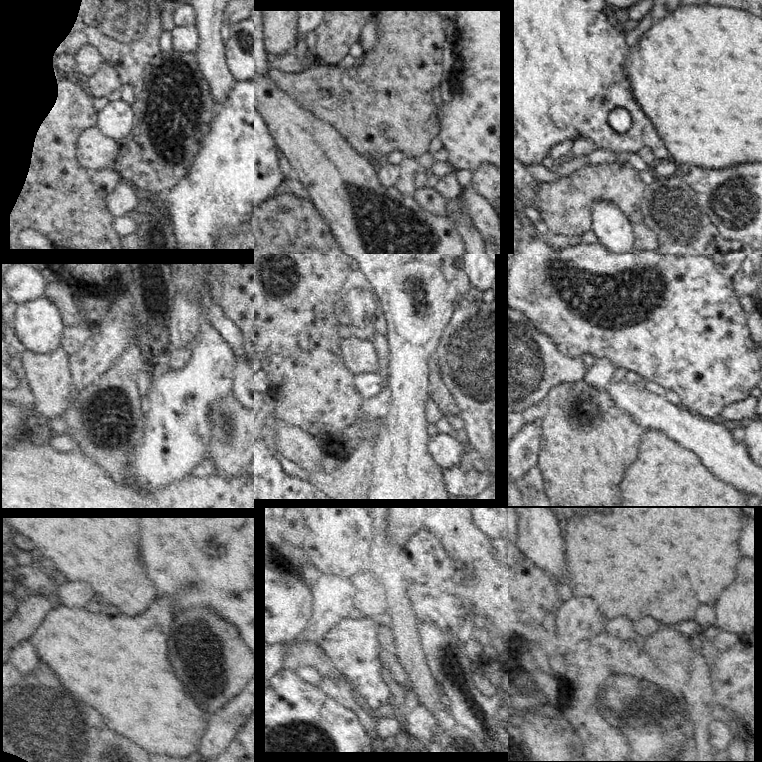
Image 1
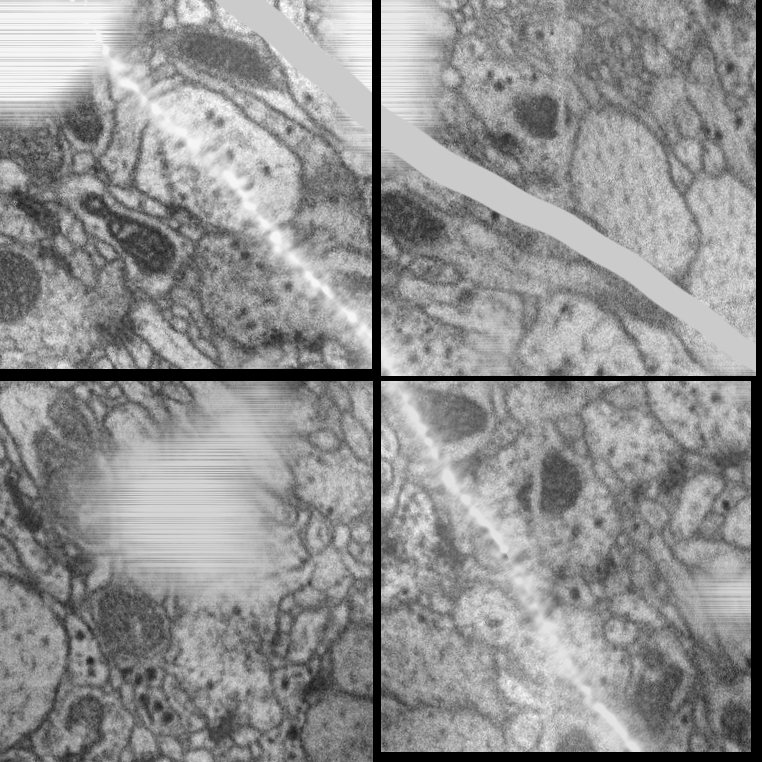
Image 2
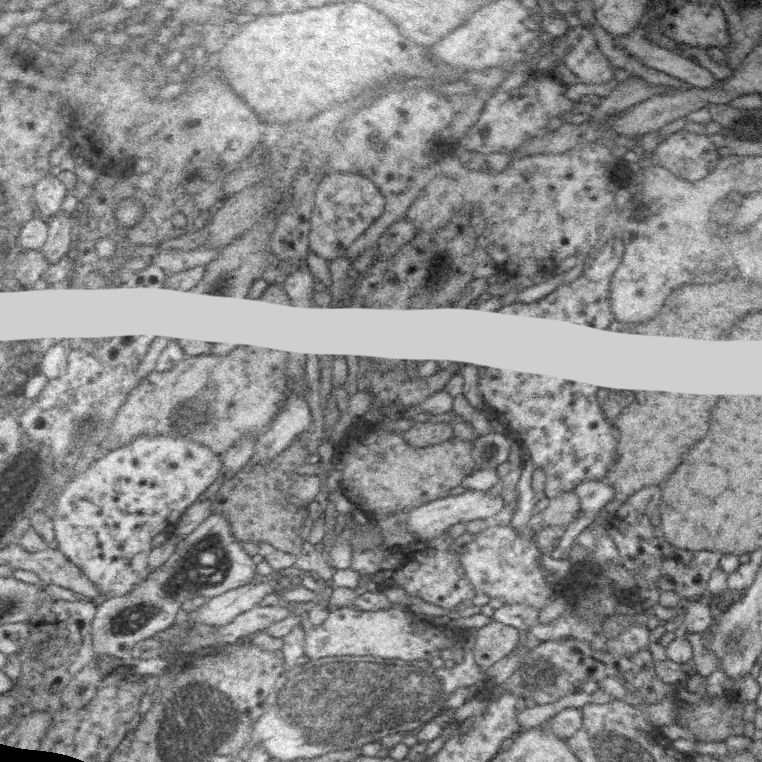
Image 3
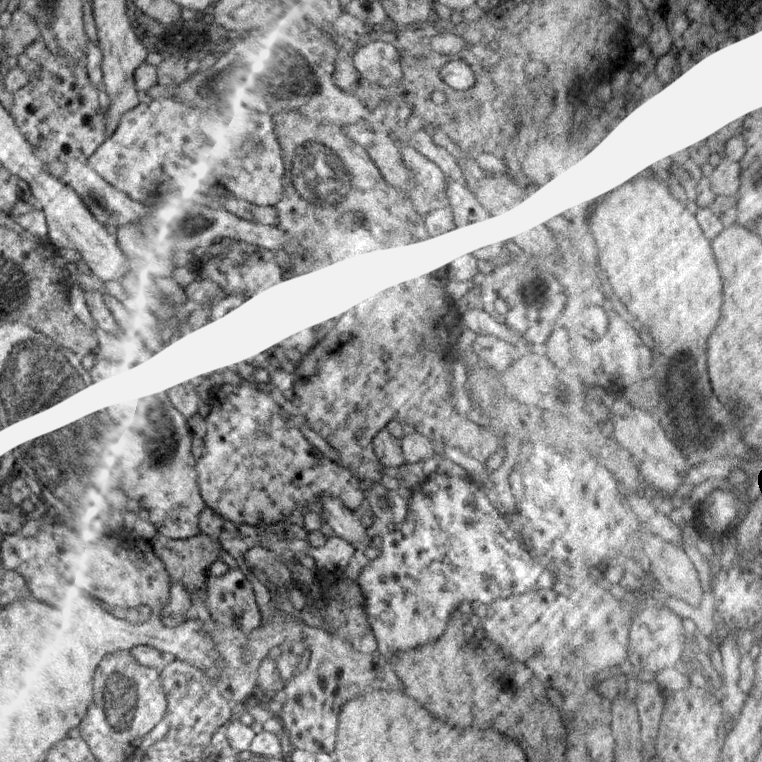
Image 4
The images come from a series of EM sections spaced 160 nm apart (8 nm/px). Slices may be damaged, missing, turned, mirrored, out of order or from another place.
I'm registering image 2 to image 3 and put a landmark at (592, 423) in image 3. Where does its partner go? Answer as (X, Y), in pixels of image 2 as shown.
(399, 607)

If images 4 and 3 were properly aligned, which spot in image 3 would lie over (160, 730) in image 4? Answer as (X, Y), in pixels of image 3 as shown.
(650, 723)

